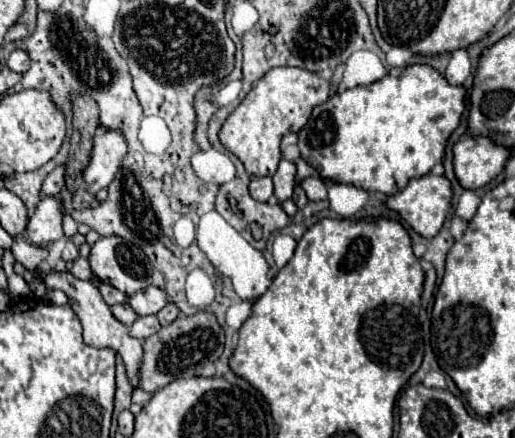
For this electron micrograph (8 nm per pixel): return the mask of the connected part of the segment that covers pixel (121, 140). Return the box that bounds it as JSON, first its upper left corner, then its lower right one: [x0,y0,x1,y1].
[83,129,127,193]

